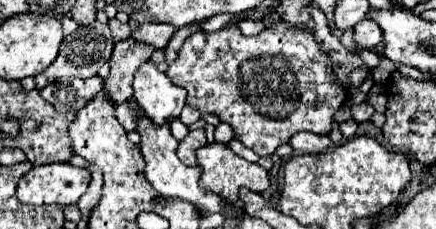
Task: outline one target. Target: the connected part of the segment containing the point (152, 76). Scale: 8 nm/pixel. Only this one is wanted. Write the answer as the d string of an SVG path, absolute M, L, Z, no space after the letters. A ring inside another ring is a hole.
M151 61L143 63L143 67L137 69L133 91L133 101L155 125L165 125L171 115L179 117L187 99L187 91L183 87L177 87Z

